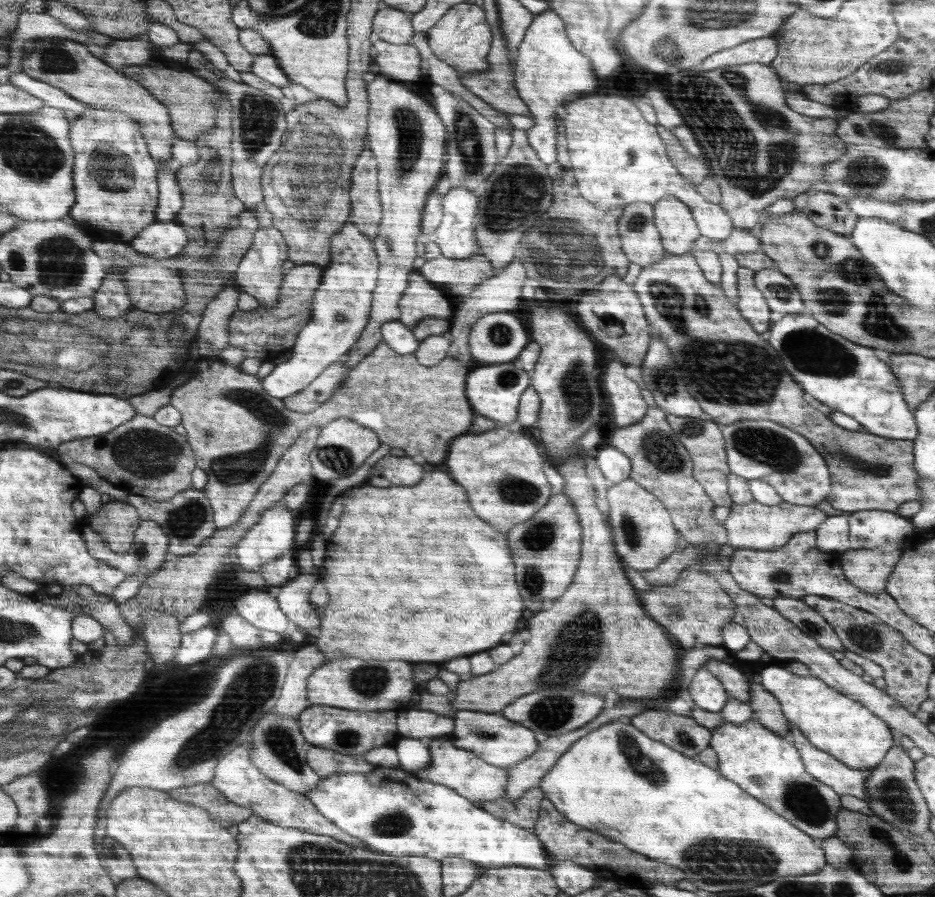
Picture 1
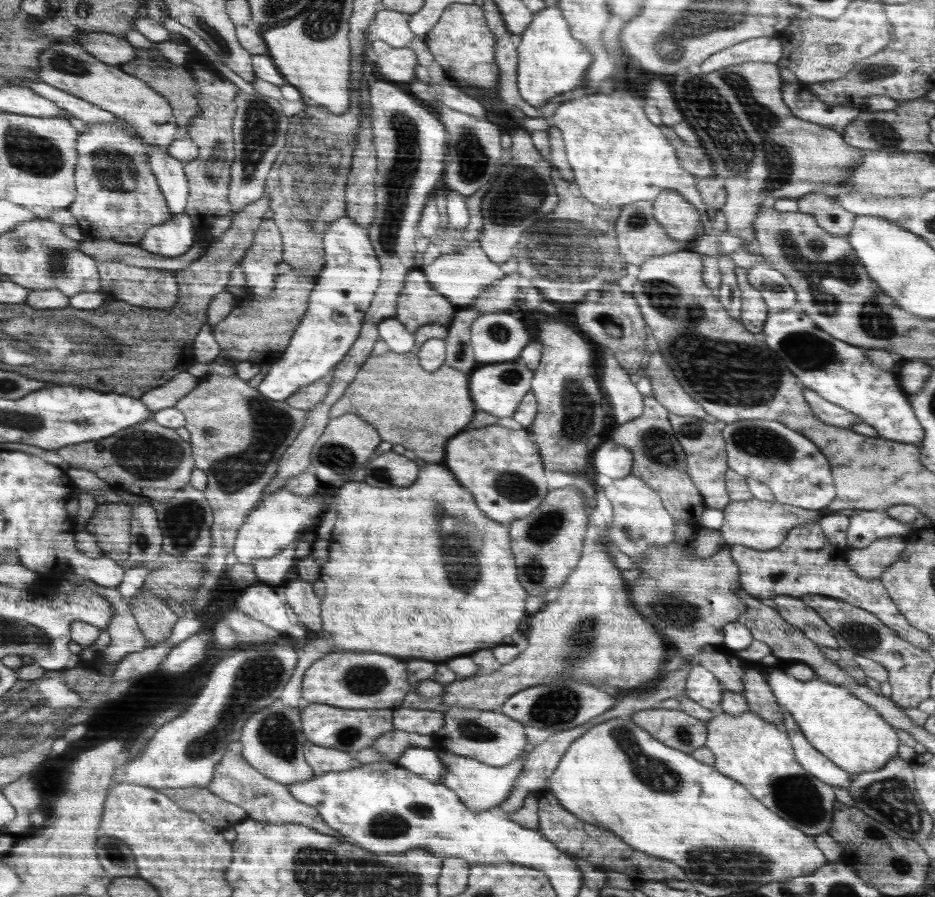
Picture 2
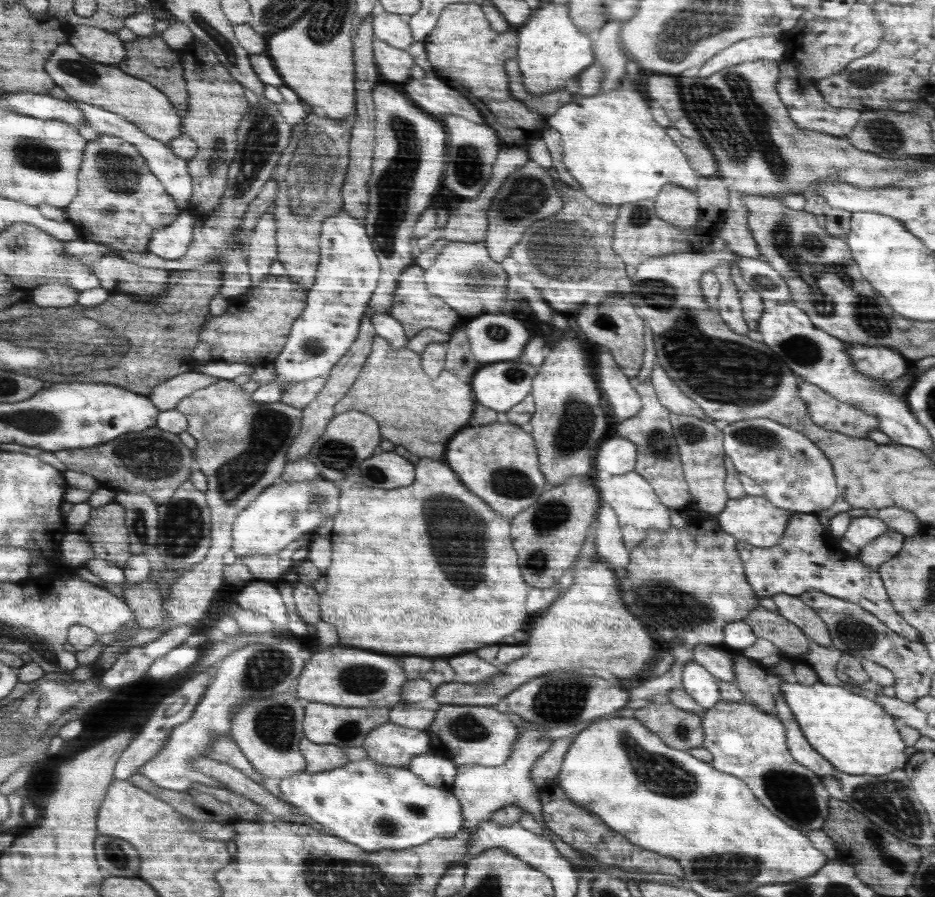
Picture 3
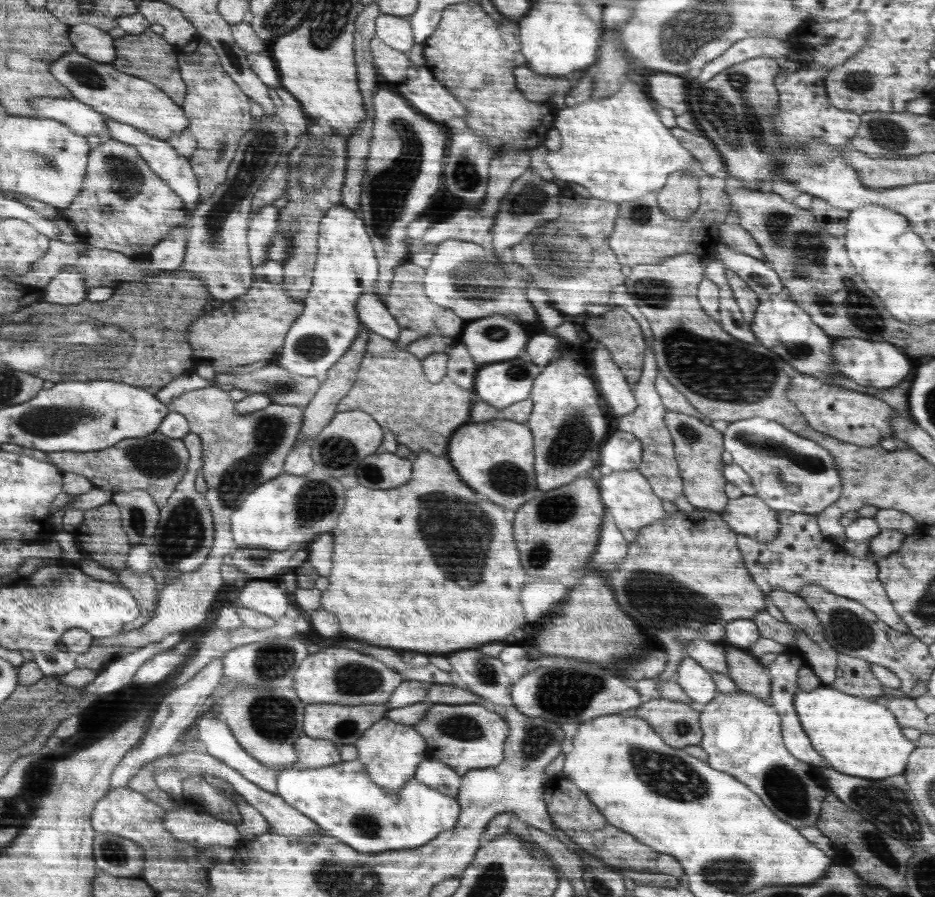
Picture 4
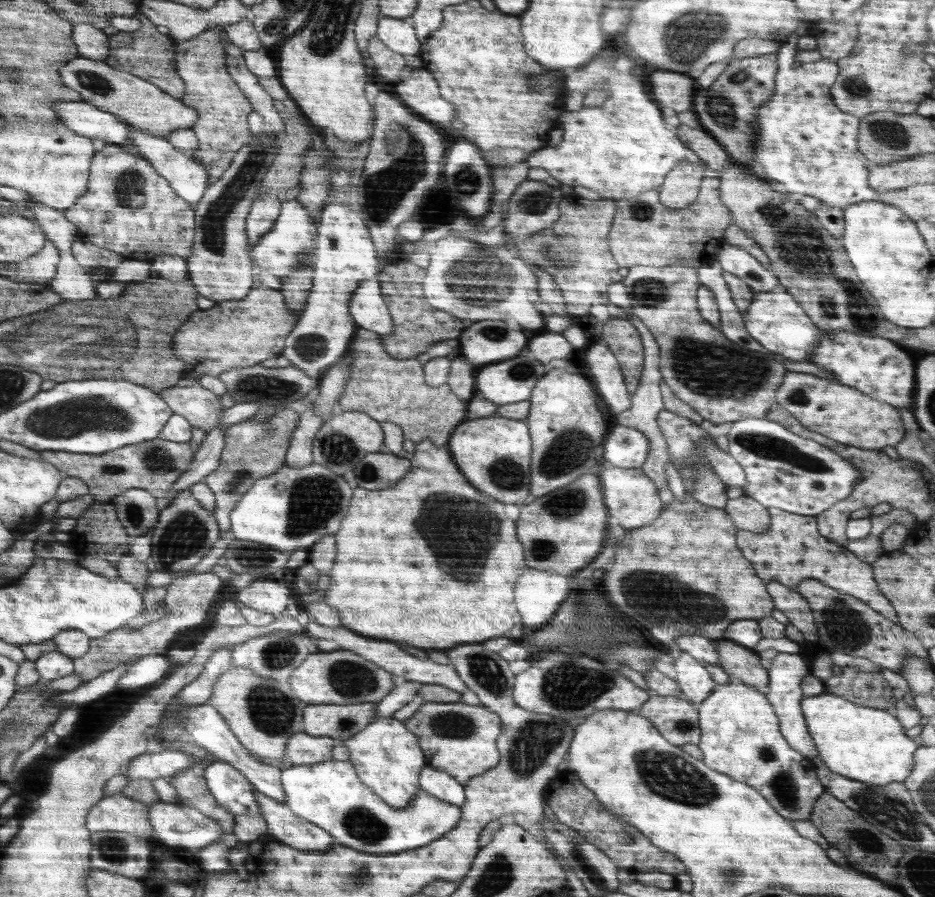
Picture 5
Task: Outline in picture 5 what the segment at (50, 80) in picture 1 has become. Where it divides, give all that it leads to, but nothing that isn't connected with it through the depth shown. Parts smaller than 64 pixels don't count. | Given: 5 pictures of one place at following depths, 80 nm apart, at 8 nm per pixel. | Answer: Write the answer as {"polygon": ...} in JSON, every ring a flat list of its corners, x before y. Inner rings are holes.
{"polygon":[[78,56,61,68,60,75,66,85,81,93,84,102,119,116,127,124,151,136,168,138,174,130,191,128,199,119,196,110,182,99,170,96,170,93,142,77,115,69,105,61]]}

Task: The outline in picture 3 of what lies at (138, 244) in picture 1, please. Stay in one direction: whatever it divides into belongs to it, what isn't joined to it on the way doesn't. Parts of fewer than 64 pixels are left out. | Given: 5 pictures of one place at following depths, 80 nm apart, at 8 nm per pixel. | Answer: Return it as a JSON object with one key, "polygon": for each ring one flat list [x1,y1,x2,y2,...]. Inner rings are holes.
{"polygon":[[188,209,181,211,177,216,177,219,173,223,170,223,168,227,159,228,154,232,152,239,150,239,148,244,148,250,152,254,166,260,169,265,171,264,171,260,176,260,177,258,184,256,184,253,188,250,193,237,195,219,196,216]]}

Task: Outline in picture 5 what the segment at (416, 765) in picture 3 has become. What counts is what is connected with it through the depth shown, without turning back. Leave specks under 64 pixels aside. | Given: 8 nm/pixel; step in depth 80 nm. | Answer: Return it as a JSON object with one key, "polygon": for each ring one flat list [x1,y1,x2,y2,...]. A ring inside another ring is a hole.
{"polygon":[[428,764,423,766,419,774,419,786,438,800,448,801,460,808,466,802,464,785,452,775]]}

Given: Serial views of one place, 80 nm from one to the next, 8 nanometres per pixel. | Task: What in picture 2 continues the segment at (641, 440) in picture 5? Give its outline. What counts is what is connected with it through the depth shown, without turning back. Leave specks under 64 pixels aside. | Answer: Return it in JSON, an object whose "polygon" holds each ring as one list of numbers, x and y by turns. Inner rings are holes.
{"polygon":[[611,438,601,442,595,449,594,468,604,481,622,479,631,474,633,452]]}

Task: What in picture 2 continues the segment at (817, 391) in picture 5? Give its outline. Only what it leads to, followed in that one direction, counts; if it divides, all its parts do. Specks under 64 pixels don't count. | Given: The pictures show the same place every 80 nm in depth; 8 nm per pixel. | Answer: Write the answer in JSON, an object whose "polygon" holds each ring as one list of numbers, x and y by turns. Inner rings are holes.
{"polygon":[[804,387,803,398,810,406,814,416,822,420,823,423,850,430,856,423,863,422,855,414,836,404,831,404,828,400,822,399,820,394,814,392,811,388]]}

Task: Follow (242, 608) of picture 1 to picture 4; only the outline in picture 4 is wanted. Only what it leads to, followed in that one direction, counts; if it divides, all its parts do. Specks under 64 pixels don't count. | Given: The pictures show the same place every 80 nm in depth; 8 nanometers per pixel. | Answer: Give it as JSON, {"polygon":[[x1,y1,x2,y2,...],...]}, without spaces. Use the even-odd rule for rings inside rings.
{"polygon":[[264,579,246,584,238,592,237,600,239,606,266,614,276,622,285,618,288,604,292,602,292,599,287,598,283,585,278,582,264,582]]}

